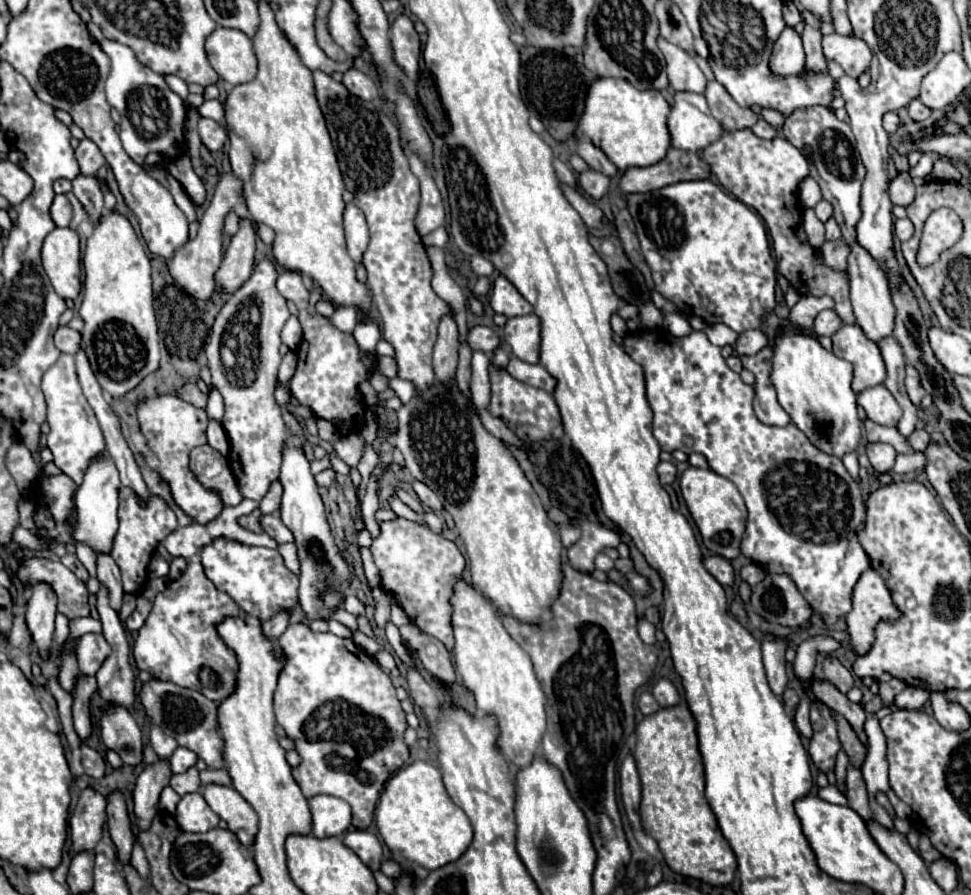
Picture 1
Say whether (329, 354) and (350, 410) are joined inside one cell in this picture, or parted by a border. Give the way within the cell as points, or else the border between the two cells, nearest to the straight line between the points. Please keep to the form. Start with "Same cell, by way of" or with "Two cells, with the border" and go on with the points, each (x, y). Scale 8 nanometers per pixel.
Same cell, by way of (346, 391)

